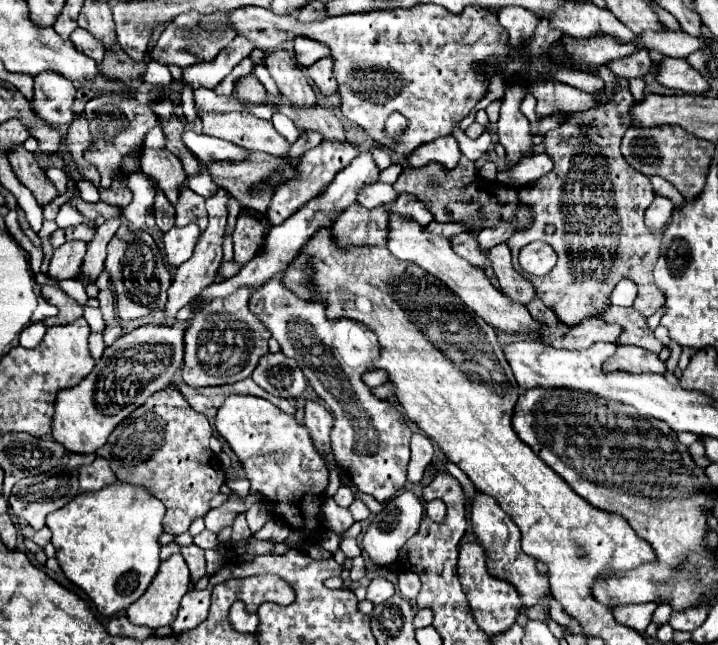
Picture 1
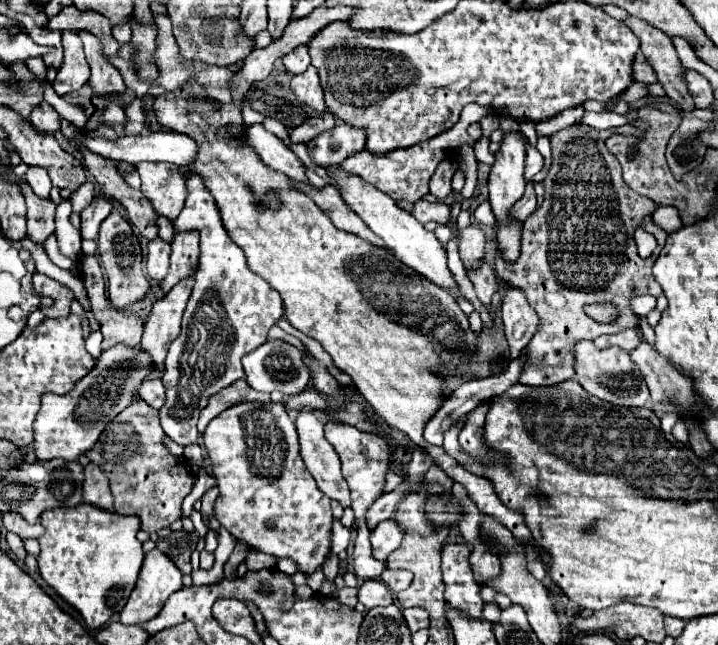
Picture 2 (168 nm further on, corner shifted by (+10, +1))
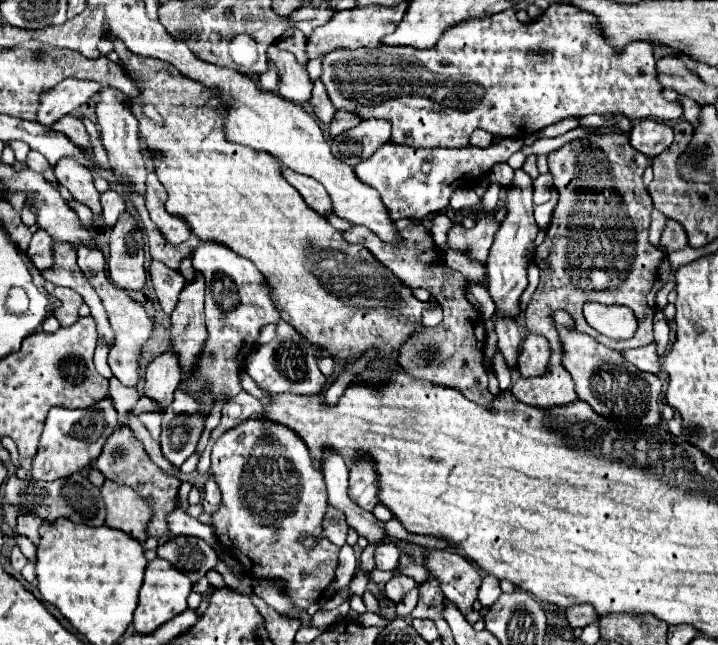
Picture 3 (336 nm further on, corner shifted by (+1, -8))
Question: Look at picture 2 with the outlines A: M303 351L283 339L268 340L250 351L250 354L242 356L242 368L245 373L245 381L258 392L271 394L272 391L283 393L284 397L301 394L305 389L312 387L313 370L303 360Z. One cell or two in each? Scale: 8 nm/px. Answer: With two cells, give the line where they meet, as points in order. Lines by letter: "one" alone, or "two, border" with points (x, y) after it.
A: one

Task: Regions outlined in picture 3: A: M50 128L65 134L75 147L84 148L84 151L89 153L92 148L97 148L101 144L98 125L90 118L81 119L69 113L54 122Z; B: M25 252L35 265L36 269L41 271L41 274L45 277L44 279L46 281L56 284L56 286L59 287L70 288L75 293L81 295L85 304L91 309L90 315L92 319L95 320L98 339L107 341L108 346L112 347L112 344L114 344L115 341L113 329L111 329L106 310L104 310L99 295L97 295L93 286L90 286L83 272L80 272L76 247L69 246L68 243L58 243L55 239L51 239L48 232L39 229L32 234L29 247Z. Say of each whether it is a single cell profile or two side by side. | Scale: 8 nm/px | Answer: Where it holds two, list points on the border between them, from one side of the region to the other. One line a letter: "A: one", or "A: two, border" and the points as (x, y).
A: two, border (82, 119), (81, 121), (87, 130), (86, 133), (92, 147)
B: two, border (52, 239), (51, 257), (53, 262), (41, 271)

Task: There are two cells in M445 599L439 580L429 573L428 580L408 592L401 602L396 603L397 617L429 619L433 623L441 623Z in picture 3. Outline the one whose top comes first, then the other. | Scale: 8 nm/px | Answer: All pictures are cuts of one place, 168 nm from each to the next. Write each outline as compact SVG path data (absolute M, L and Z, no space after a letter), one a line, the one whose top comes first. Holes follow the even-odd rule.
M429 573L428 580L416 587L418 591L417 604L411 611L410 618L429 619L433 623L443 622L445 595L440 588L440 582Z
M417 589L408 592L401 602L396 603L397 617L410 618L411 611L415 609L415 605L417 604L417 599Z

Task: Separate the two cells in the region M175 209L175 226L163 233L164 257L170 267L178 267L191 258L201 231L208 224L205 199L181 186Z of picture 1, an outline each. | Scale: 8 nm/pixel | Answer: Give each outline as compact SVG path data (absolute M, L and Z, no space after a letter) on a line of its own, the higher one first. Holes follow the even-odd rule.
M181 186L175 209L175 226L186 226L195 223L204 231L208 224L208 213L205 208L205 199L190 190L190 188Z
M195 223L186 226L173 226L163 233L164 257L170 267L178 267L191 258L200 237L200 227Z

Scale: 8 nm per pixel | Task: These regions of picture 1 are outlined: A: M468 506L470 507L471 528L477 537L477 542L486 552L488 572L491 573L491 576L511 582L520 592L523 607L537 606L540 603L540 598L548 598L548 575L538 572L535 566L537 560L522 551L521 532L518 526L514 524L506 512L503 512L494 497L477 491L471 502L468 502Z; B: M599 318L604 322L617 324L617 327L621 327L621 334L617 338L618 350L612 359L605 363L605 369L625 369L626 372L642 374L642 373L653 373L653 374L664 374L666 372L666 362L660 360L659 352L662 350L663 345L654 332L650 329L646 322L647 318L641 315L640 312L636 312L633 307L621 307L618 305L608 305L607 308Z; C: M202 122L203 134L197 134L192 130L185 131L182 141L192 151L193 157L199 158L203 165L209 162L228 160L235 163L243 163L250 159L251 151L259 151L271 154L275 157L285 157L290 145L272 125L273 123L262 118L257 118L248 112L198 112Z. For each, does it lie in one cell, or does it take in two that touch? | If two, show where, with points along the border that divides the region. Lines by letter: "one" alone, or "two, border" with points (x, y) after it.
A: one
B: two, border (619, 345), (639, 345), (657, 353)
C: two, border (203, 134), (221, 137), (246, 147), (250, 151)

